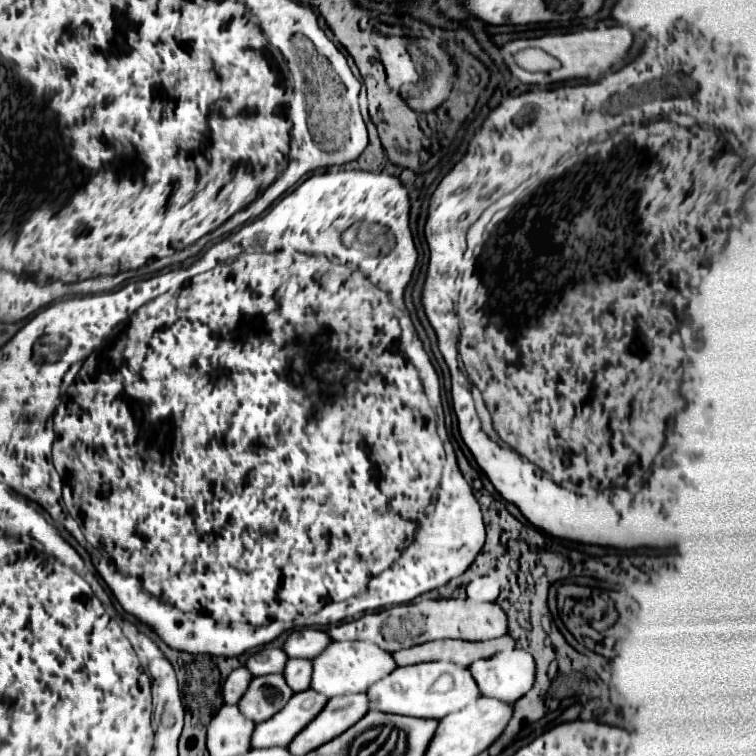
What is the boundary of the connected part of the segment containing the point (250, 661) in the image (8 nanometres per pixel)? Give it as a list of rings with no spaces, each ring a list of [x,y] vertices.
[[[263,648],[247,658],[245,668],[249,670],[251,676],[263,676],[263,674],[281,672],[285,662],[287,662],[287,654],[283,654],[281,648]]]

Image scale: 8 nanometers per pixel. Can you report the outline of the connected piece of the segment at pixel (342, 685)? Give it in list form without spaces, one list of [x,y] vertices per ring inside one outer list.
[[[331,642],[311,662],[313,662],[313,674],[309,688],[317,694],[323,694],[325,698],[365,692],[371,684],[375,684],[377,680],[385,678],[391,670],[395,670],[395,662],[391,662],[391,654],[367,642]]]

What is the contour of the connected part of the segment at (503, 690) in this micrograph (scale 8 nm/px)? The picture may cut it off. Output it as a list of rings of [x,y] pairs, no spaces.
[[[513,648],[513,650],[505,650],[499,652],[487,660],[477,660],[471,664],[469,674],[473,676],[481,696],[485,698],[495,698],[499,702],[509,702],[513,704],[515,700],[519,700],[521,696],[525,696],[529,692],[529,688],[533,686],[535,680],[535,662],[533,656],[521,648]]]

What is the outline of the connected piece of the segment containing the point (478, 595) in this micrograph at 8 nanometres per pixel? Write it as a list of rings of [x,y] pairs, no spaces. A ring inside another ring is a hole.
[[[475,578],[467,584],[467,598],[479,600],[479,602],[495,602],[499,594],[499,582],[495,578]]]

